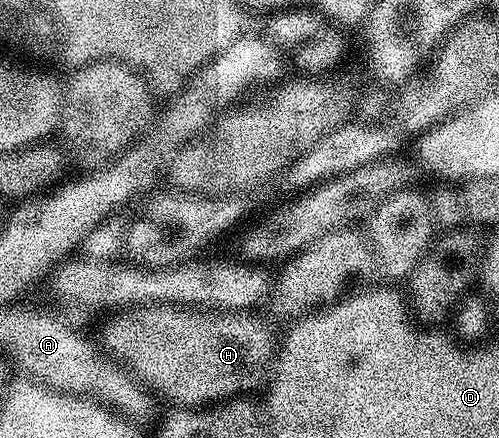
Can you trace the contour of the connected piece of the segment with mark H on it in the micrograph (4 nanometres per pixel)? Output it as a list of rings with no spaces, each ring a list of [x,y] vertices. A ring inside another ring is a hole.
[[[145,306],[143,308],[130,308],[109,315],[109,320],[105,322],[104,329],[101,330],[100,336],[98,335],[98,340],[102,345],[103,351],[107,352],[121,368],[127,370],[139,384],[143,384],[149,392],[155,394],[161,401],[163,401],[162,399],[169,400],[169,405],[178,408],[198,409],[213,404],[219,404],[233,398],[244,398],[252,394],[248,392],[254,391],[255,388],[263,389],[265,387],[266,381],[270,376],[270,369],[274,363],[274,353],[277,351],[278,344],[275,339],[272,341],[271,330],[268,329],[258,317],[252,315],[256,314],[249,314],[247,311],[197,310],[183,306]]]

